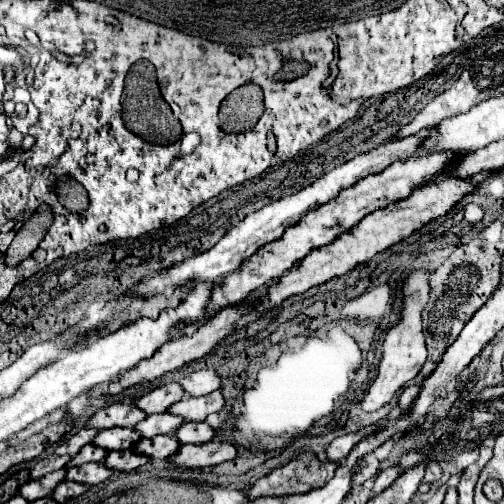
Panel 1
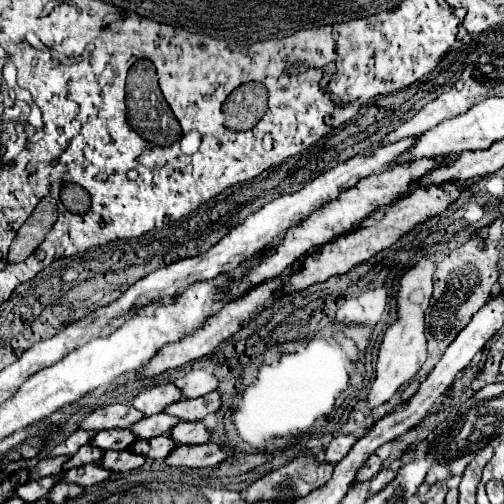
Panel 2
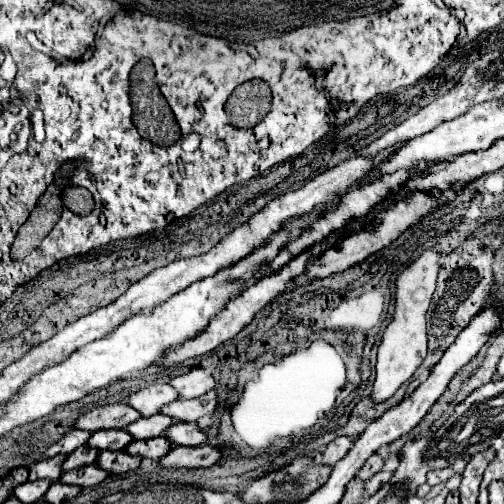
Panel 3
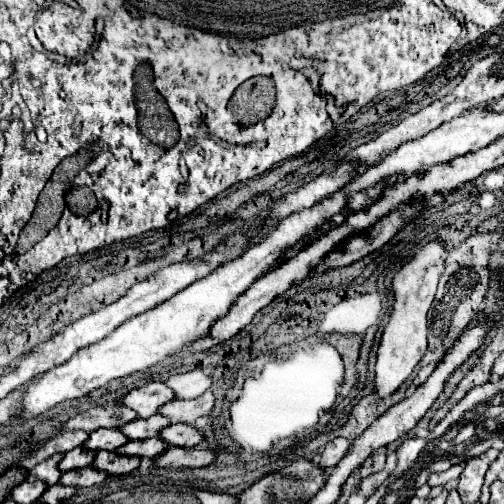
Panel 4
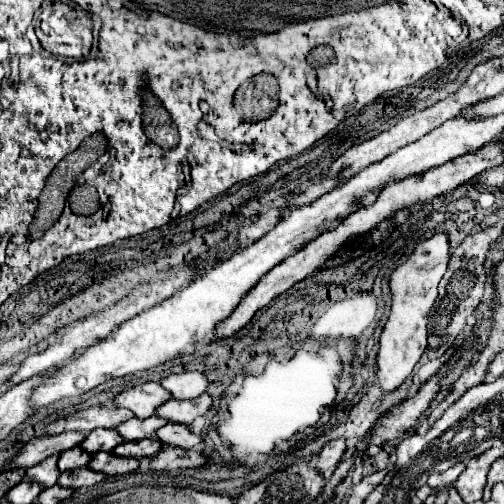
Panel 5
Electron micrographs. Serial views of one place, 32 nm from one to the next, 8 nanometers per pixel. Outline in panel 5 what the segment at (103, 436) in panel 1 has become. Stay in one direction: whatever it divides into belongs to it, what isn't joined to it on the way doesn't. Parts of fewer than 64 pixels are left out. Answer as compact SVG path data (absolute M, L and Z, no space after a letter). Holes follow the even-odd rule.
M96 428L96 430L92 430L92 432L84 438L84 442L80 444L80 448L84 448L84 450L90 452L90 454L96 454L96 452L102 452L102 450L112 452L120 442L122 442L122 438L120 438L114 430Z

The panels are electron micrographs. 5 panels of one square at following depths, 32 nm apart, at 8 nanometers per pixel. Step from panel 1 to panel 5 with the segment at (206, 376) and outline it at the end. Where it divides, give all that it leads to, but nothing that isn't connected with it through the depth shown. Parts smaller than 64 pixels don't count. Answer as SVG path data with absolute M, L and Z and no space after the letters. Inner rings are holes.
M182 372L170 374L168 378L158 380L176 400L192 400L206 392L206 376L202 372Z

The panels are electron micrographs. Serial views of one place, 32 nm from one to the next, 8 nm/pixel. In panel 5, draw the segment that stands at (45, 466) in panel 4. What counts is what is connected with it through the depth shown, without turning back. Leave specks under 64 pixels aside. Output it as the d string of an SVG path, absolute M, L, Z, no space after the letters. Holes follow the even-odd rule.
M52 454L48 456L48 460L32 466L26 470L26 476L24 480L32 480L32 482L38 482L42 488L48 488L48 486L54 486L56 480L60 476L60 470L58 470L58 456Z

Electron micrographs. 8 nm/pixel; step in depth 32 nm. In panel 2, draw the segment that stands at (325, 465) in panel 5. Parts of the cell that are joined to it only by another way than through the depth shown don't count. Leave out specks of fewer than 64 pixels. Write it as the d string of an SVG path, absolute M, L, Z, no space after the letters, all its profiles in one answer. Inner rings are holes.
M338 436L338 438L334 438L328 444L328 448L324 450L324 462L328 462L328 464L340 462L350 452L350 448L354 446L354 442L356 442L354 436Z

